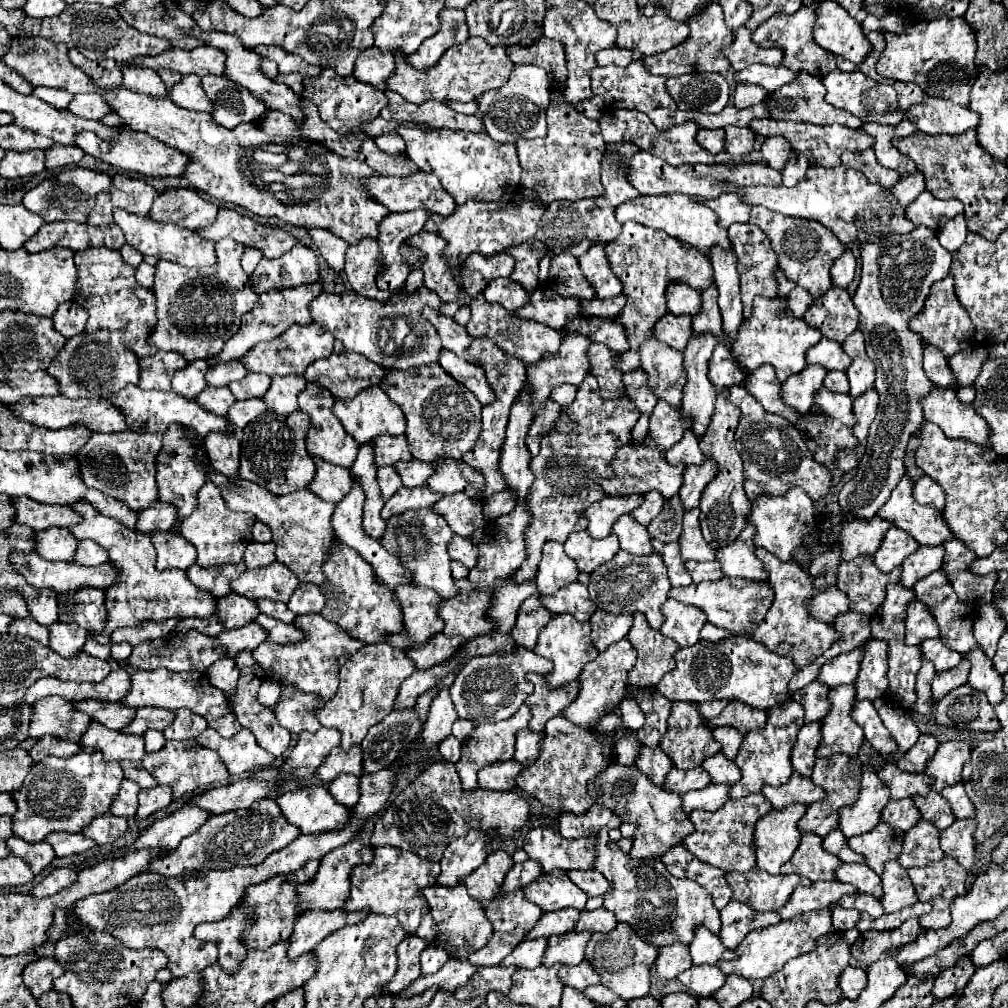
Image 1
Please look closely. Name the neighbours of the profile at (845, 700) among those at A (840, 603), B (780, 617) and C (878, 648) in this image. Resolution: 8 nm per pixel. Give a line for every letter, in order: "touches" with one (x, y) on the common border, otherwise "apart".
A: apart
B: apart
C: touches (855, 691)

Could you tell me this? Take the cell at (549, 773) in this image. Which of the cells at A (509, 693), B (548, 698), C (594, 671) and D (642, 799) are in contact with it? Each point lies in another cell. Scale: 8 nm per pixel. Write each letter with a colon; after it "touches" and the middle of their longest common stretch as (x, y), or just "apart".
A: apart
B: touches (549, 720)
C: touches (574, 723)
D: touches (594, 778)

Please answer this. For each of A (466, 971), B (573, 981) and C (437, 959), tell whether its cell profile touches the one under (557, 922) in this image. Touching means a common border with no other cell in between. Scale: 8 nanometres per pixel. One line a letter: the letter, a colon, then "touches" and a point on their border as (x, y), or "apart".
A: apart
B: apart
C: apart

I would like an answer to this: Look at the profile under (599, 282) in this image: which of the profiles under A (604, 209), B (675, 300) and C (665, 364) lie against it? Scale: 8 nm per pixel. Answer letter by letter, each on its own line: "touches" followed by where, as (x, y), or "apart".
A: touches (590, 247)
B: apart
C: apart

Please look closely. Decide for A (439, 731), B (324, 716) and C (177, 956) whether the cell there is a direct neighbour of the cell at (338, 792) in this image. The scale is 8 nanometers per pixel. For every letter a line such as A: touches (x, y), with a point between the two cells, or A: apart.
A: apart
B: apart
C: touches (359, 794)

